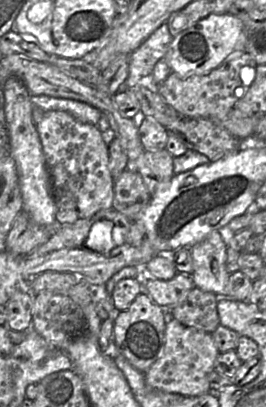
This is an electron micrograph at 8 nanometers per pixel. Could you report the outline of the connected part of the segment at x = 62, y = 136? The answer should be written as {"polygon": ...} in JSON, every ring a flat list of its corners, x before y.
{"polygon":[[47,111,44,112,43,118,39,124,36,125,37,132,42,145,43,154,45,157,47,169,49,172,52,193,56,202,56,220,59,226,70,225,79,220,88,219,93,217,96,213,101,210,112,209,113,198,114,198,114,180,112,178,109,169,109,152,108,145,102,138,102,133,96,125,83,123,75,119,71,114,64,111]]}

